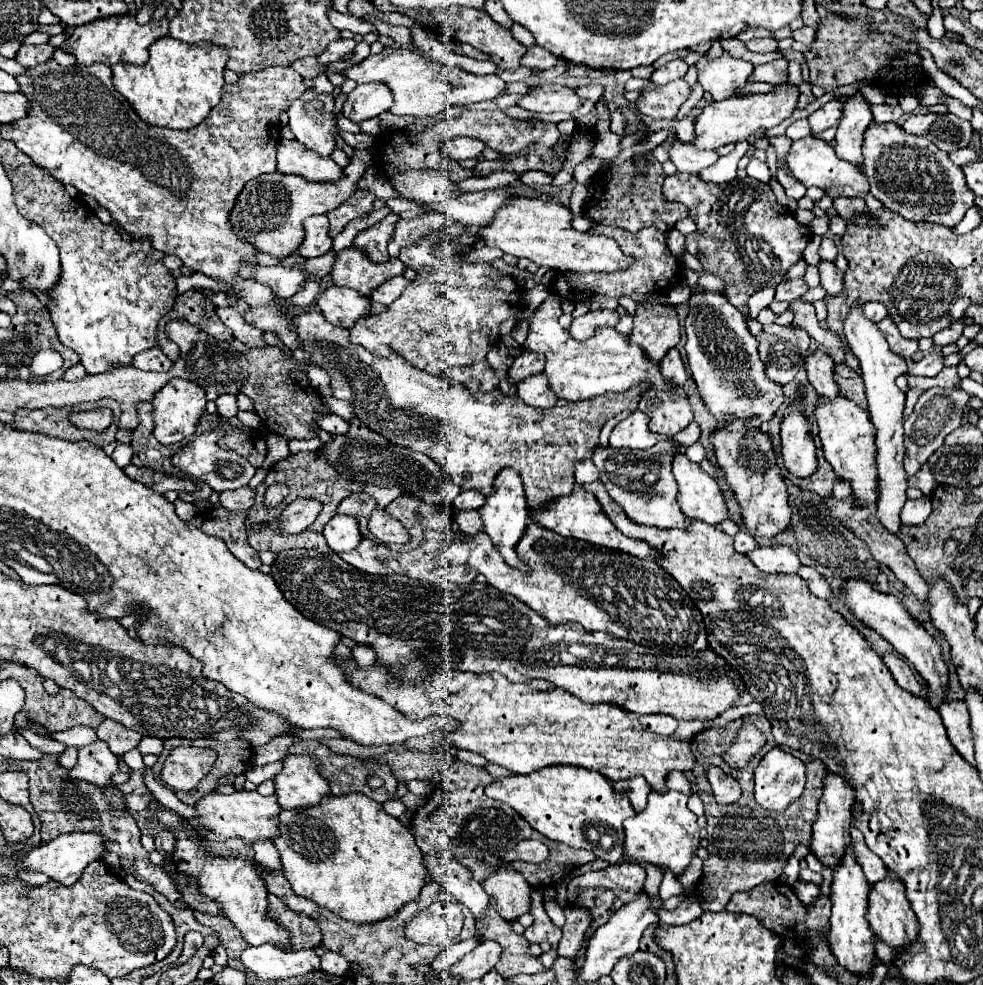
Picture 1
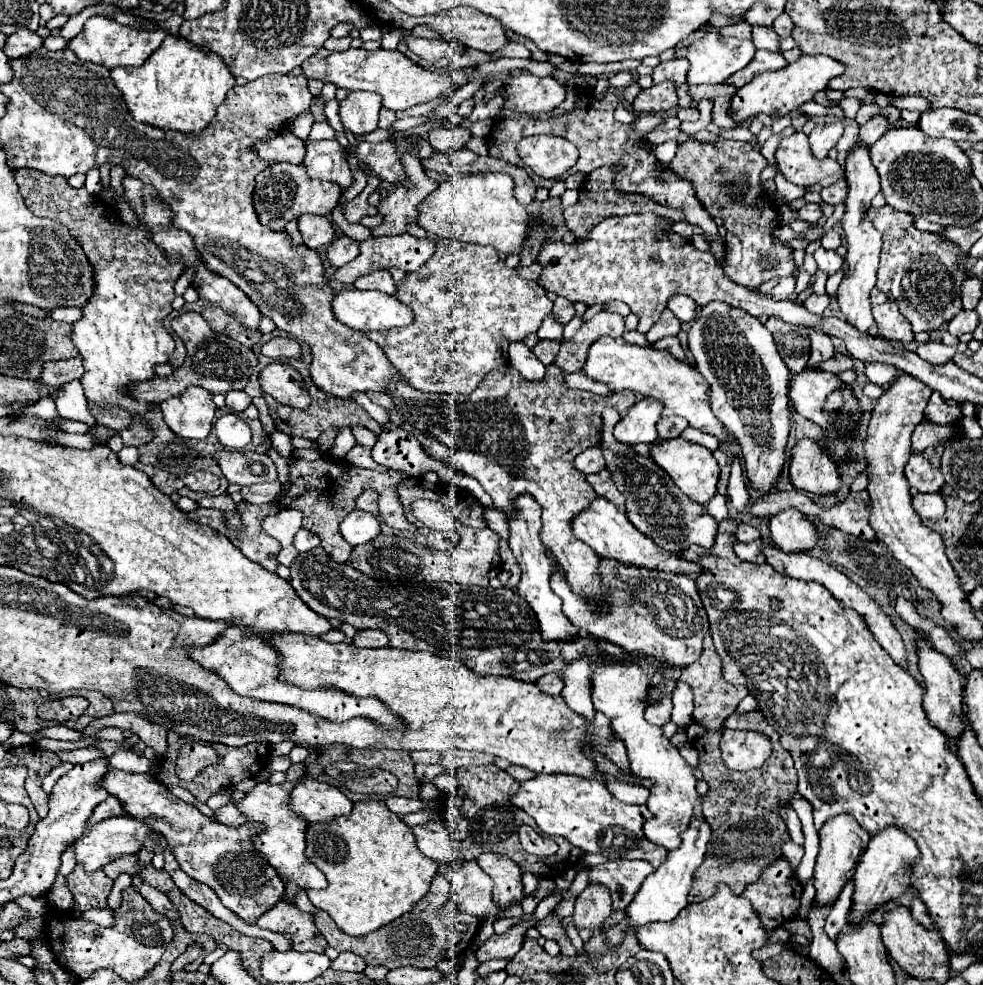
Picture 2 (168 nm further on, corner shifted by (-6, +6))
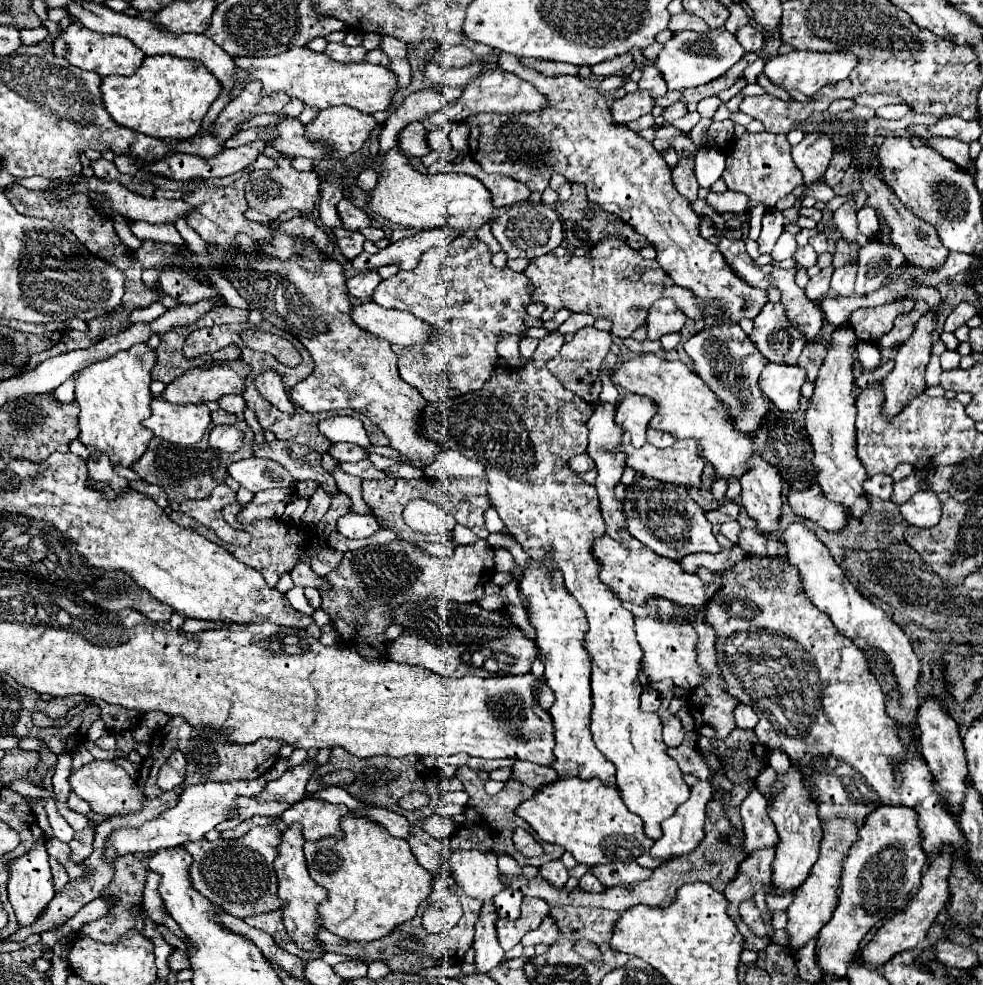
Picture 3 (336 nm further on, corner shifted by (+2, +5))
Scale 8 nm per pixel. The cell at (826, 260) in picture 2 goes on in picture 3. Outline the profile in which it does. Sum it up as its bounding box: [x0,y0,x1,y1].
[792,245,818,269]

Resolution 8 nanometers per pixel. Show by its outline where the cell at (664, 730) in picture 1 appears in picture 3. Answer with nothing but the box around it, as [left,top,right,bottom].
[640,691,662,711]

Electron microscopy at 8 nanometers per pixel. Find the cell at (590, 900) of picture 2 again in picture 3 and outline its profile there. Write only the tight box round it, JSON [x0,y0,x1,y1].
[580,871,606,891]

